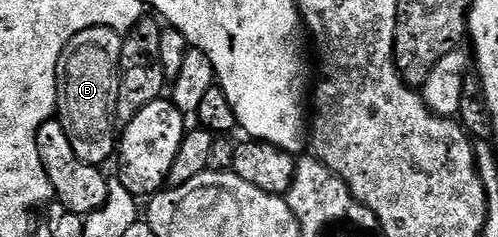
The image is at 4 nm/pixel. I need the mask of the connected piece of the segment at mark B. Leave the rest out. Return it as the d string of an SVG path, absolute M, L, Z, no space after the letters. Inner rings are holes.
M88 27L66 45L56 70L56 115L83 163L104 165L118 151L116 106L120 92L121 32L111 27Z

